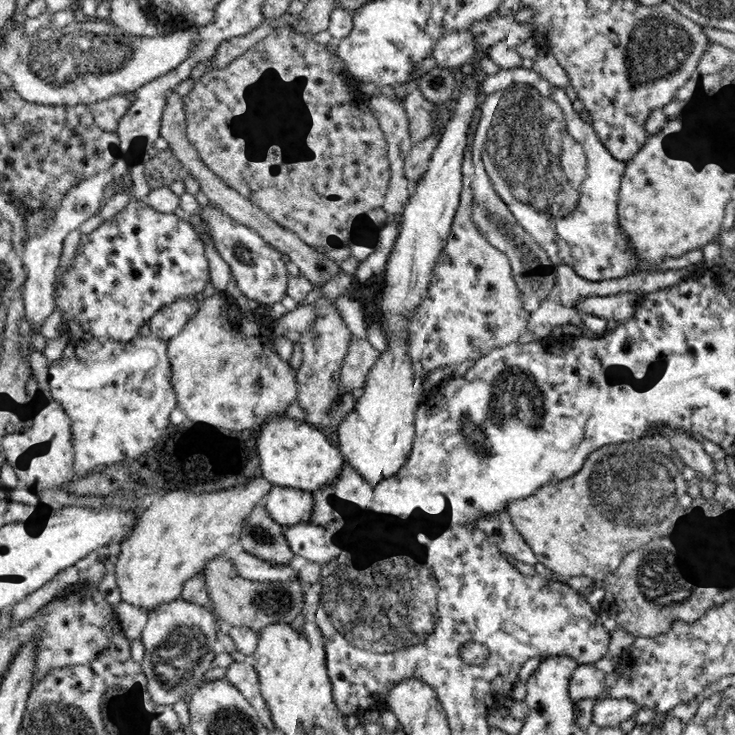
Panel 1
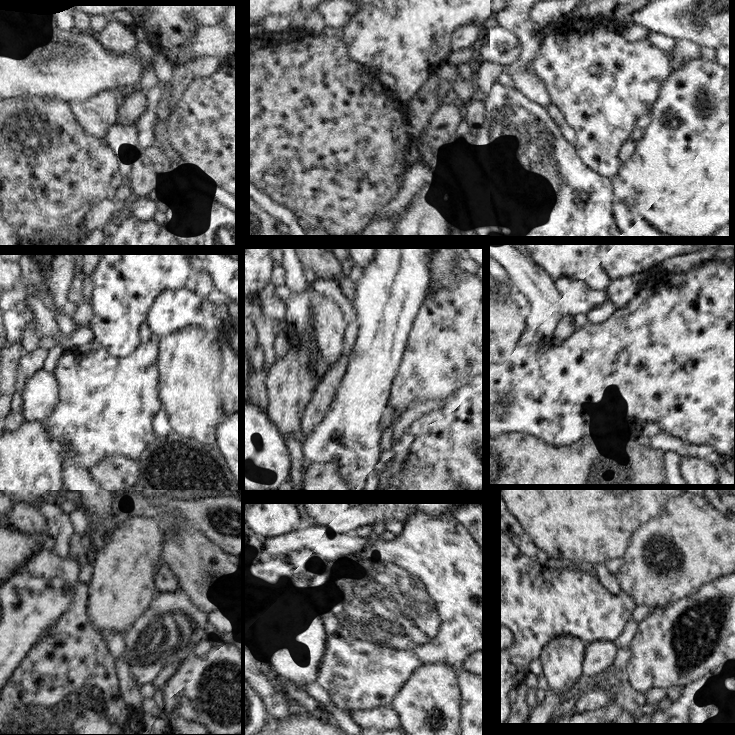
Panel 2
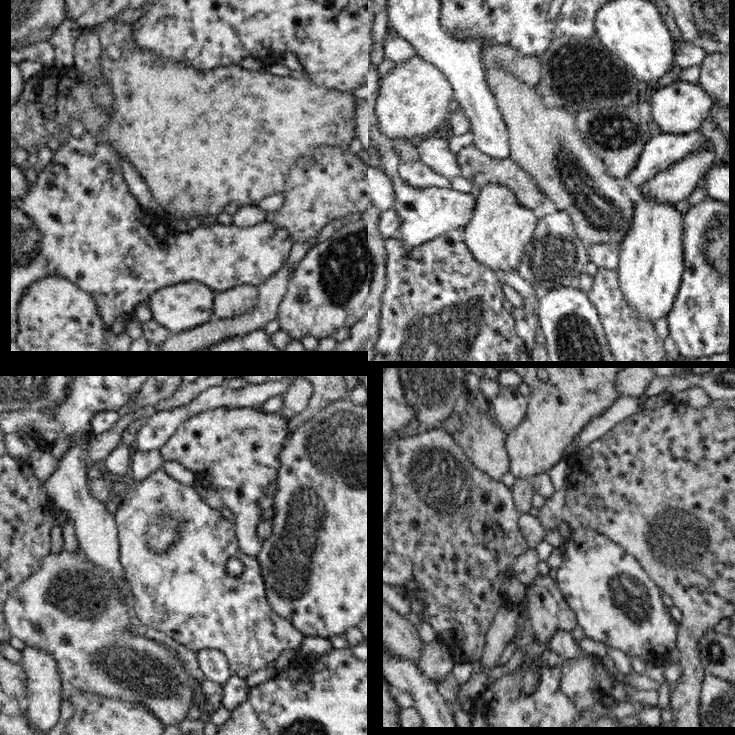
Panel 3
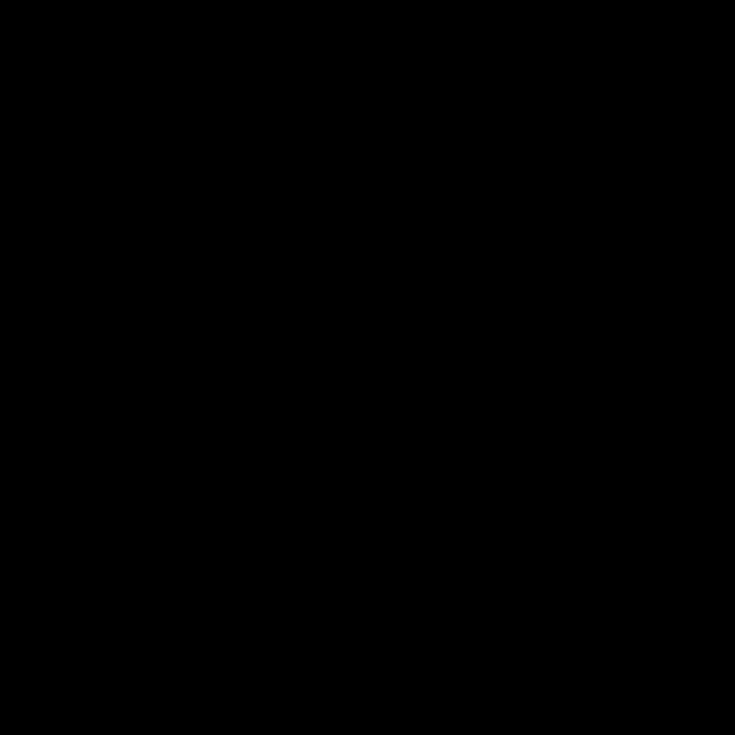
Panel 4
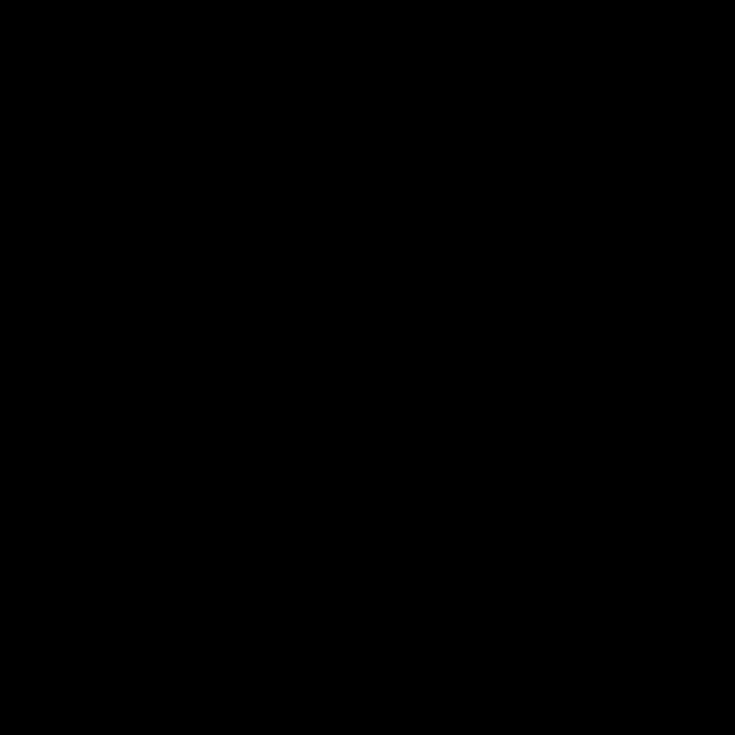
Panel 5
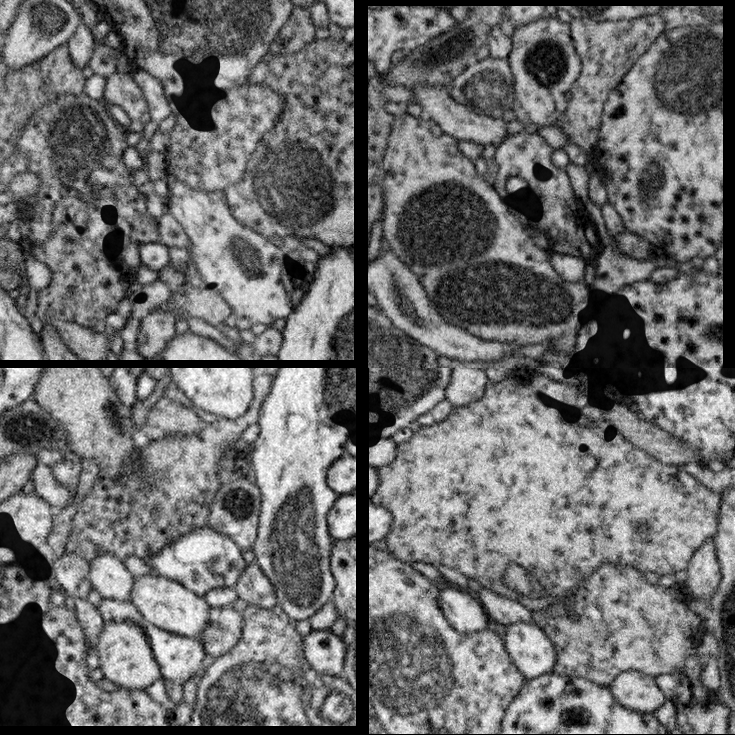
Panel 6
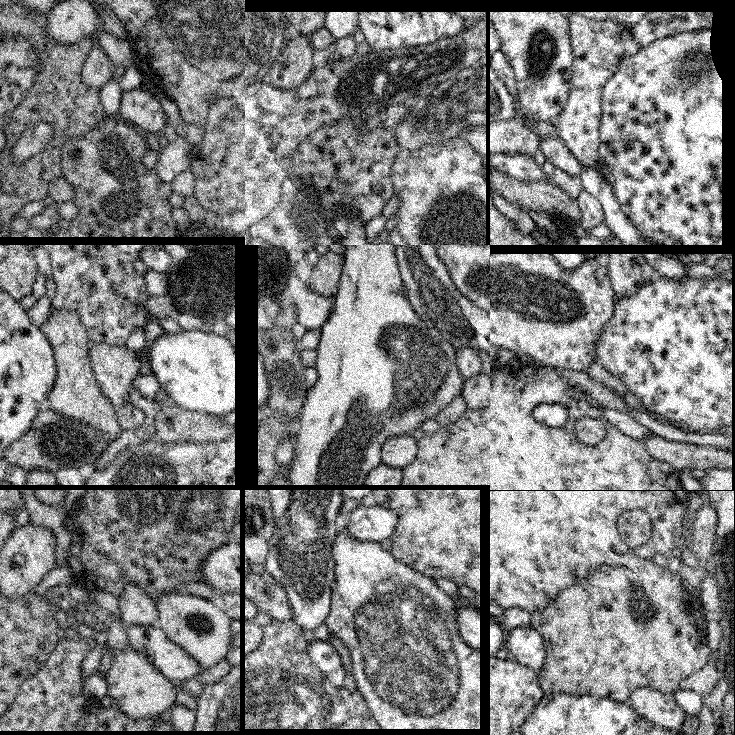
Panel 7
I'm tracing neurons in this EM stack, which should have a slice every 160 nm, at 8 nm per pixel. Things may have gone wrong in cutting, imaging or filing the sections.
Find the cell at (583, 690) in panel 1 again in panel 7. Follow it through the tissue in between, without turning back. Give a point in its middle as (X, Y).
(660, 709)

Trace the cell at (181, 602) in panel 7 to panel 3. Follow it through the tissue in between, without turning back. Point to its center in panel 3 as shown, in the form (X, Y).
(414, 8)

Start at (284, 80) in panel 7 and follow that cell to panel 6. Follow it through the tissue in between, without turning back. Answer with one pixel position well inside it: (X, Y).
(298, 34)

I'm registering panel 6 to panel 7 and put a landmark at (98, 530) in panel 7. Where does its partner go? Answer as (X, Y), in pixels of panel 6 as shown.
(86, 517)

